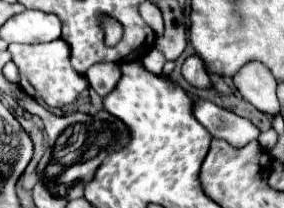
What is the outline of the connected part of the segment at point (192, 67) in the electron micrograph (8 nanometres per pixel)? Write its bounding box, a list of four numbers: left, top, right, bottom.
[182,56,212,88]

